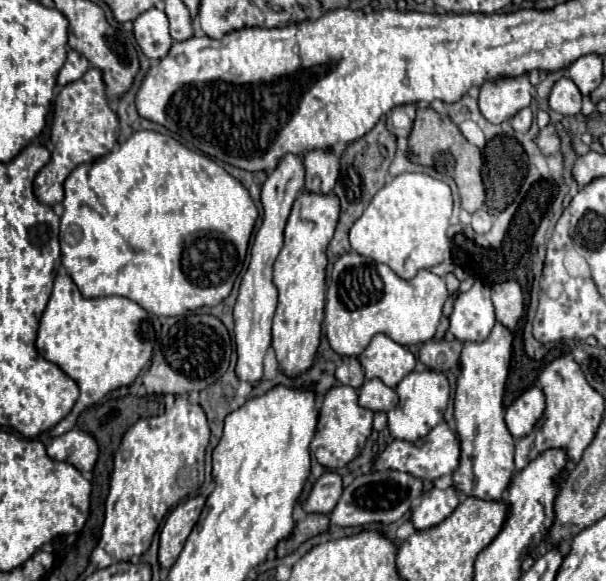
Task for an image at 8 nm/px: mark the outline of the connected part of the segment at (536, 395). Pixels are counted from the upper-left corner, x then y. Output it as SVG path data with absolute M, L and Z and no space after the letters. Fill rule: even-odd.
M539 386L529 388L525 394L521 394L507 410L505 410L505 422L513 438L527 436L535 422L541 418L545 410L545 394Z

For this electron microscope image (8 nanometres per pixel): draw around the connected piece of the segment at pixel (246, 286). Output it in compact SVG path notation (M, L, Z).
M285 154L279 158L279 164L273 172L267 174L267 180L261 186L261 202L263 202L263 222L255 234L255 242L251 248L251 262L241 280L239 296L233 308L235 316L235 344L237 344L237 376L245 382L257 384L263 378L263 358L271 344L271 322L277 306L277 288L273 284L273 264L283 246L283 230L287 216L291 212L293 200L305 186L305 166L303 158L297 154Z

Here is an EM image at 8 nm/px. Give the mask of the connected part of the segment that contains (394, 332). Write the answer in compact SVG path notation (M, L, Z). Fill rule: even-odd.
M349 252L333 264L323 331L339 356L359 356L375 334L385 334L401 346L425 344L437 332L447 296L445 280L431 270L419 270L415 278L401 280L389 266Z

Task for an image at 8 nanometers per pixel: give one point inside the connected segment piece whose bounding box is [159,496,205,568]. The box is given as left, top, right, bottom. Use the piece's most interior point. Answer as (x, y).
(178, 525)

